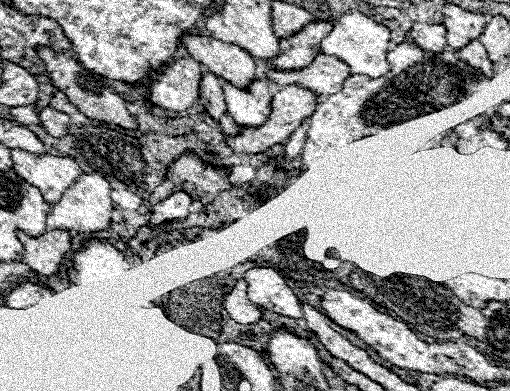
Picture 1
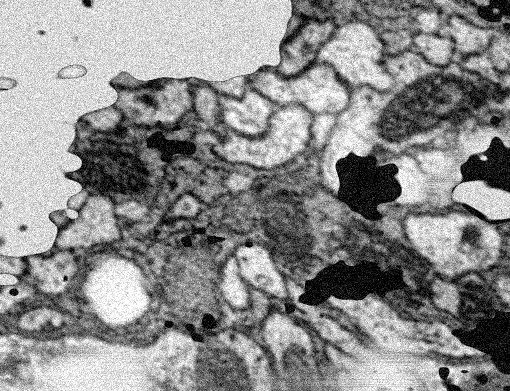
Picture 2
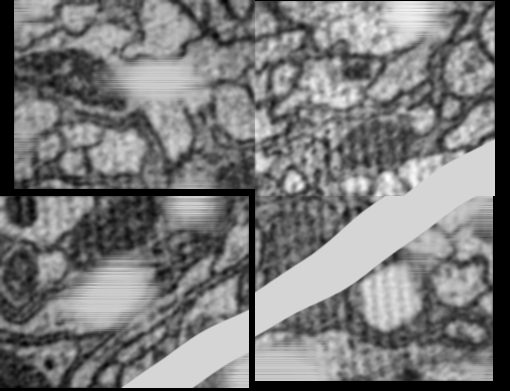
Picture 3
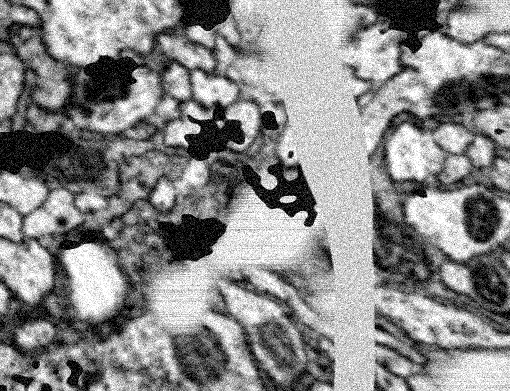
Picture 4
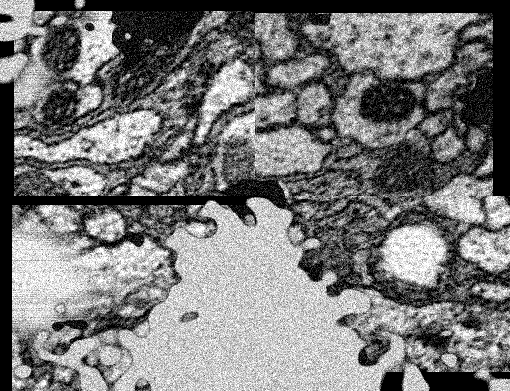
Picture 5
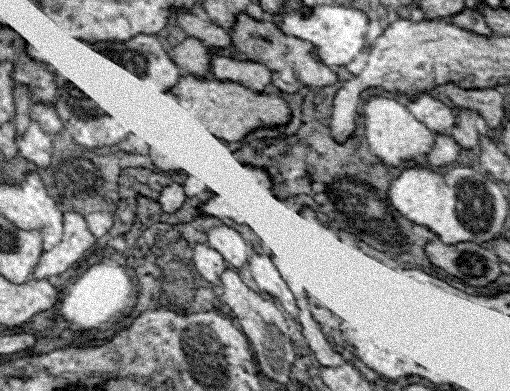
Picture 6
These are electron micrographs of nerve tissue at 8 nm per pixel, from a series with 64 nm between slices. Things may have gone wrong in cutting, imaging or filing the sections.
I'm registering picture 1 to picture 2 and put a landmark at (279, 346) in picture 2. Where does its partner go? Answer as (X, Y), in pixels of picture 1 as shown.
(283, 355)

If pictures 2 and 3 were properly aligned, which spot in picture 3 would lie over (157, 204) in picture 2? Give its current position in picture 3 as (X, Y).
(324, 182)

